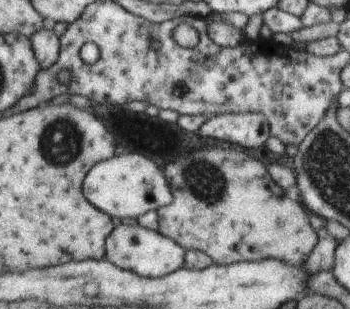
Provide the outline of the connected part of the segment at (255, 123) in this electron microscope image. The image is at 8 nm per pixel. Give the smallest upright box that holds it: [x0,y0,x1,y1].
[198,113,269,150]

